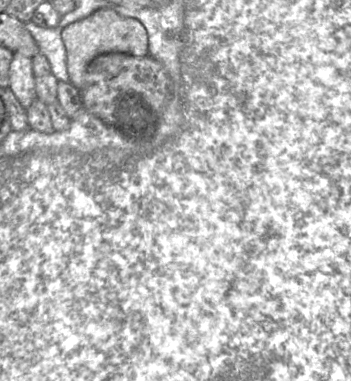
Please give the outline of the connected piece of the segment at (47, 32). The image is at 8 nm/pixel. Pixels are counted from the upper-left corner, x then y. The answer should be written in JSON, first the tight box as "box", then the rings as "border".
{"box":[24,20,69,81],"border":[[[32,20],[24,25],[39,46],[40,52],[48,59],[51,73],[59,81],[69,81],[66,48],[61,35],[62,27],[58,24],[53,28],[43,28],[34,24]]]}

